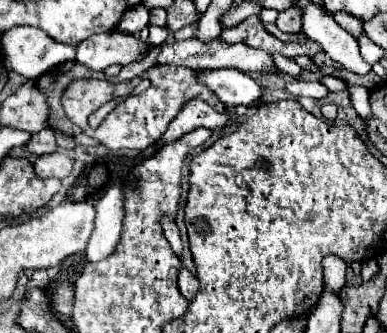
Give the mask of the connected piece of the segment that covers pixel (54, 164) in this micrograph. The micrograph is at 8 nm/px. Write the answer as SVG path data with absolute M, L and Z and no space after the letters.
M52 153L52 155L42 155L36 159L34 169L40 177L58 177L64 179L70 175L74 165L74 159L64 155L64 153Z

